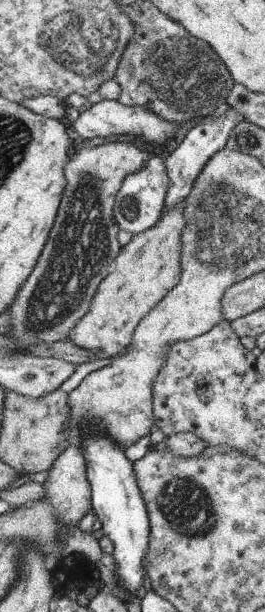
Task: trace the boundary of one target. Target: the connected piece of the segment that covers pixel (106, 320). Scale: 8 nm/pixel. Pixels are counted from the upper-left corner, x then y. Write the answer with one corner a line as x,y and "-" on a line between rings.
185,199
163,212
151,228
132,235
127,244
120,247
109,274
93,294
89,310
71,328
67,336
71,344
91,352
95,359
111,358
128,347
139,320
179,282
184,210

